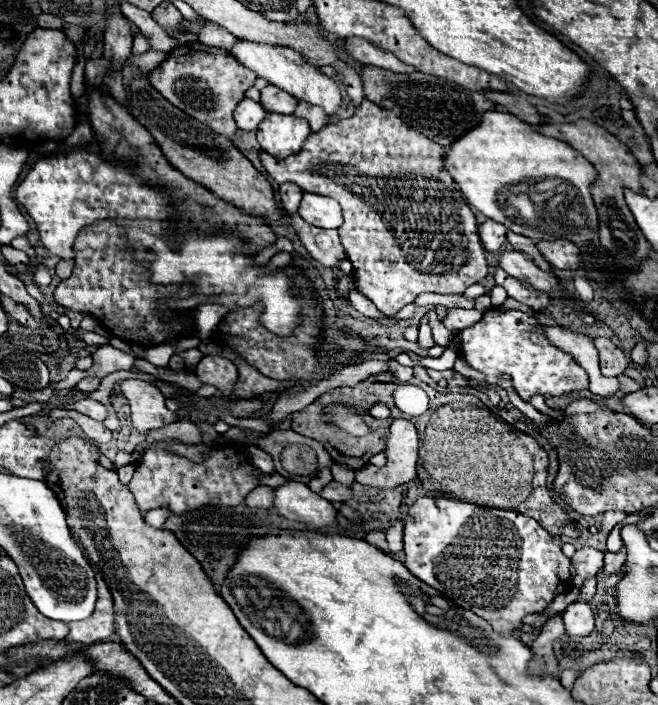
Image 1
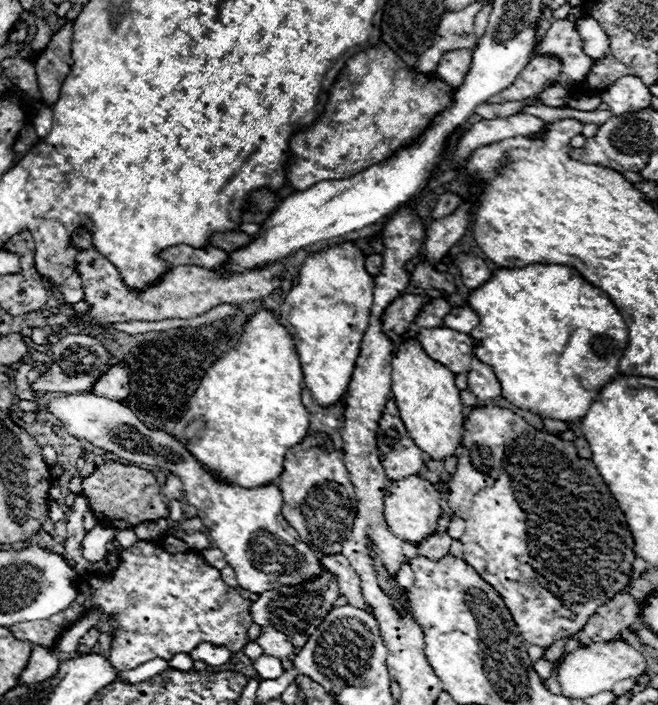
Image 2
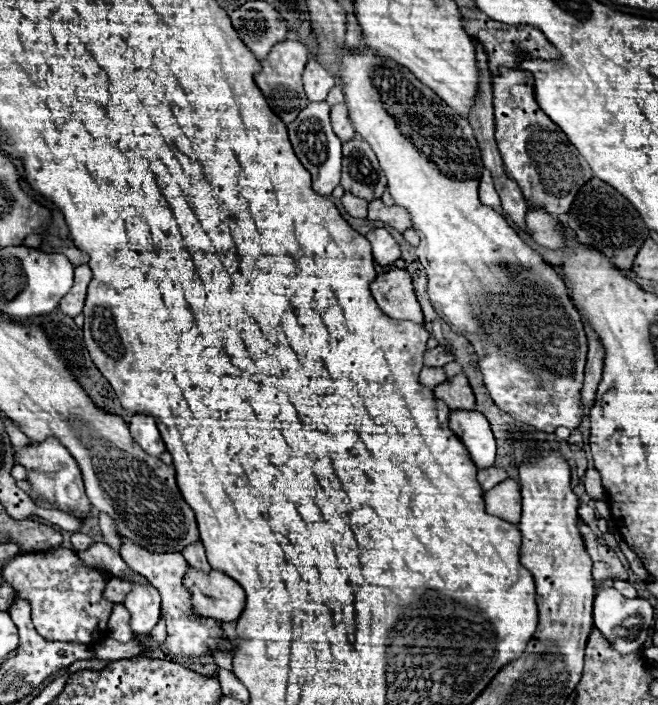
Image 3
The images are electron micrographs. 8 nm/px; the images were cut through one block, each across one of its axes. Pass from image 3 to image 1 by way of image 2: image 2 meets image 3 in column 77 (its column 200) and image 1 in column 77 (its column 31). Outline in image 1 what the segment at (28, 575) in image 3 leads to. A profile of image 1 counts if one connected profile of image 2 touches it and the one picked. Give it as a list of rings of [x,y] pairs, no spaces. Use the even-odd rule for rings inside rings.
[[[96,576],[98,580],[98,602],[96,610],[90,618],[82,622],[70,622],[70,632],[66,636],[66,642],[80,642],[80,644],[94,644],[108,640],[114,634],[114,610],[112,610],[112,594],[108,586],[104,584],[102,576]]]

